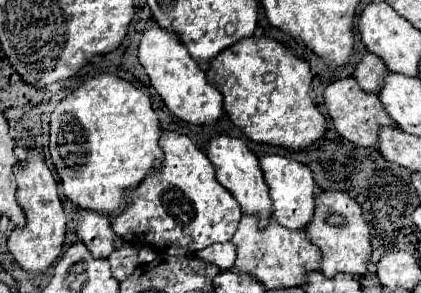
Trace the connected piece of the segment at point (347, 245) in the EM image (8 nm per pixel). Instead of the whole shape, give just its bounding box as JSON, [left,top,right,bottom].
[306,190,370,276]

